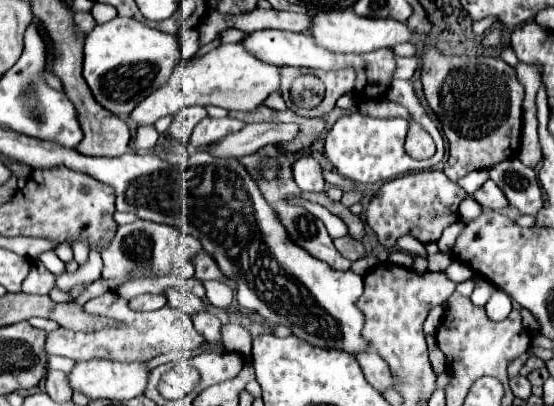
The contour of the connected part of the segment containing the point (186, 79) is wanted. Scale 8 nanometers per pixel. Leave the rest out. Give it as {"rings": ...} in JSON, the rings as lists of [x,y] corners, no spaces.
{"rings":[[[224,44],[204,56],[182,60],[170,80],[150,94],[134,112],[130,120],[136,124],[154,124],[162,116],[176,116],[186,106],[220,106],[226,110],[256,110],[270,92],[280,90],[280,70],[274,64],[260,62],[240,44]]]}

